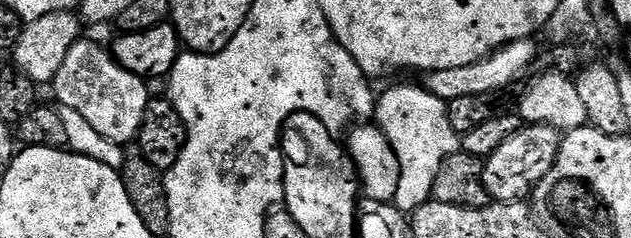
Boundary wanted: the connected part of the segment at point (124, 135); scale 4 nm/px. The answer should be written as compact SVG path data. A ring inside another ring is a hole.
M87 37L80 38L78 43L69 49L61 69L57 69L53 80L58 104L73 109L73 113L81 113L89 125L108 144L127 143L138 140L141 121L145 117L145 109L149 102L148 84L142 75L134 75L115 61L110 50L90 43Z

